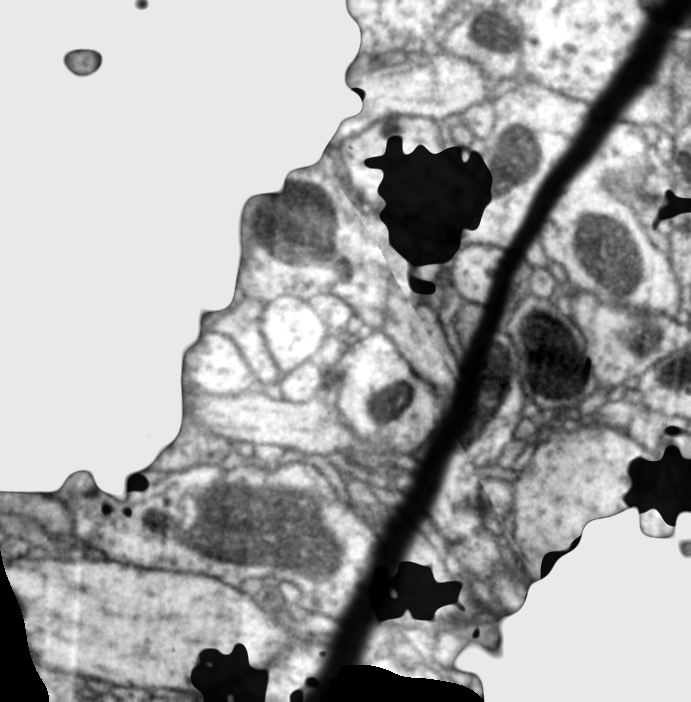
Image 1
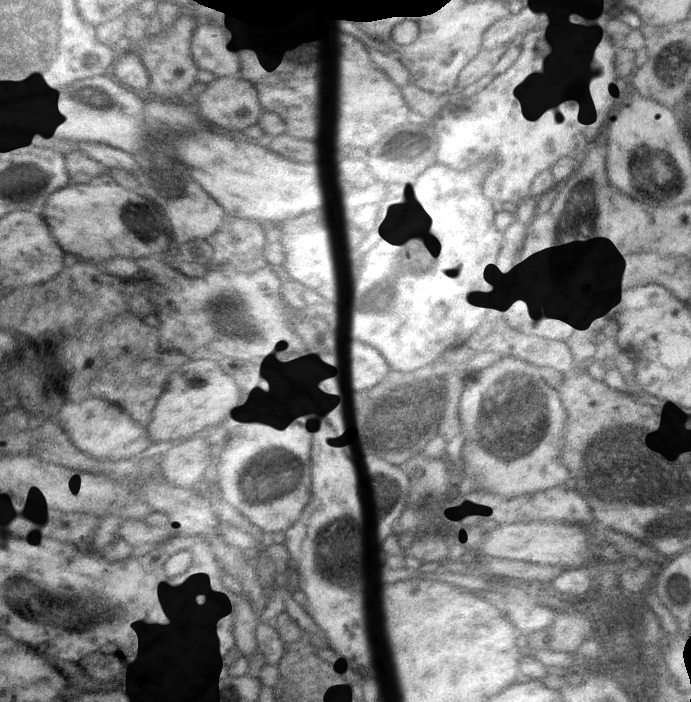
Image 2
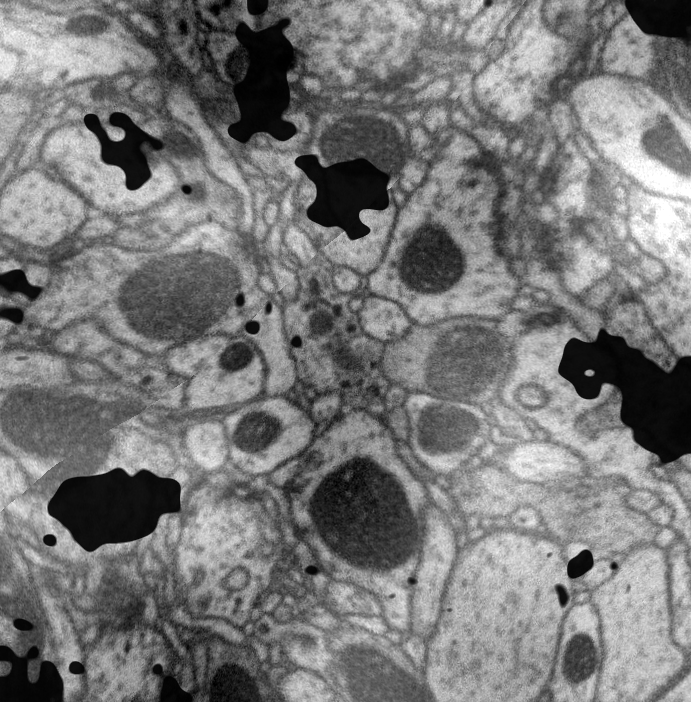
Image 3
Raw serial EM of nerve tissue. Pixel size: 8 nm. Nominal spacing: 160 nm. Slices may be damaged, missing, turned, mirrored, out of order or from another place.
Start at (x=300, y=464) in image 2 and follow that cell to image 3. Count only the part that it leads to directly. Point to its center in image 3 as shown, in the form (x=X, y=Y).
(x=292, y=431)

